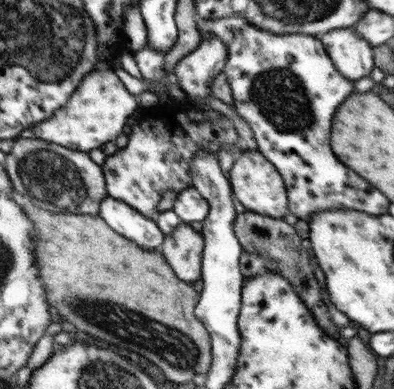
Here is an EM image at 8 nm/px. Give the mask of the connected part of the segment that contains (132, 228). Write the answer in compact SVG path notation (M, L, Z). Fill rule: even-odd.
M106 195L99 203L98 215L117 234L132 240L138 248L150 252L160 249L165 235L154 220L144 218L137 210L110 195Z

